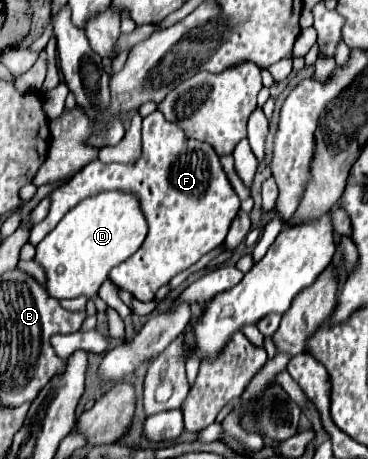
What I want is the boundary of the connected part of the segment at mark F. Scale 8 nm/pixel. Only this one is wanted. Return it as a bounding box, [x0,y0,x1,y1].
[30,112,240,302]

